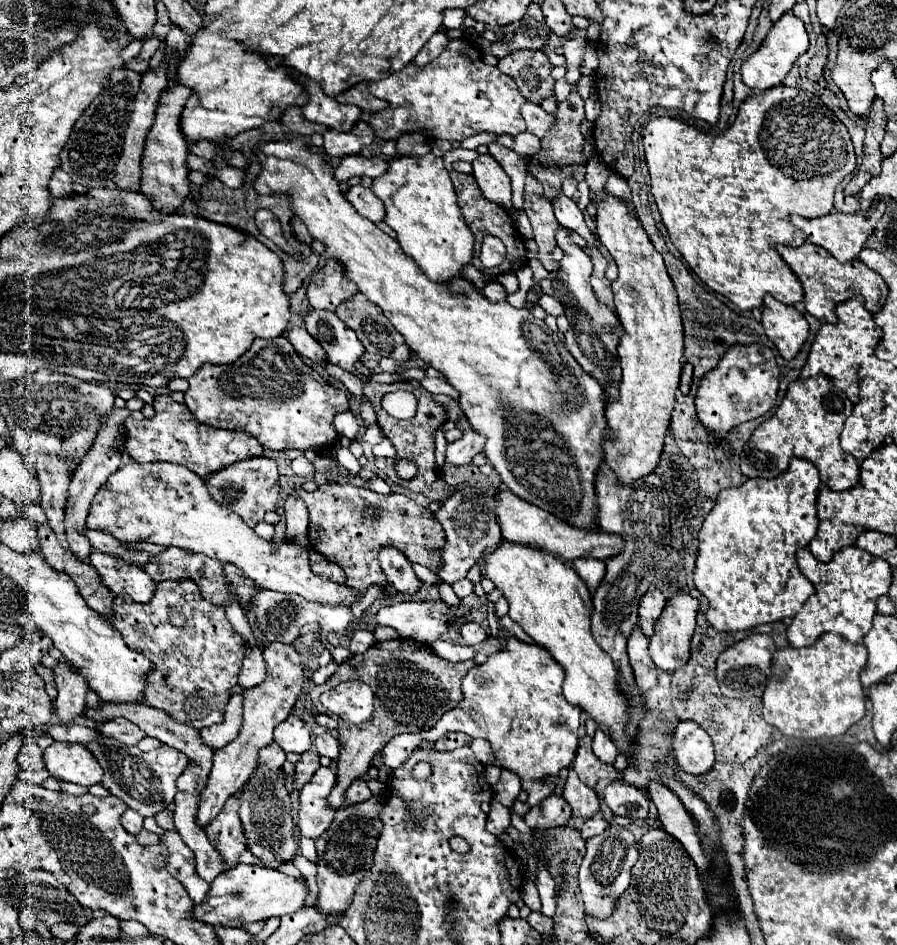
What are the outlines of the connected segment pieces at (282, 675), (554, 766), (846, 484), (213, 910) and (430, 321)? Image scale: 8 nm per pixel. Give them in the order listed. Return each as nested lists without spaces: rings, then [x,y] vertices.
[[[276,643],[266,645],[264,661],[266,661],[266,671],[268,671],[264,685],[244,691],[244,719],[242,719],[238,737],[234,741],[230,741],[226,747],[214,751],[214,767],[210,771],[204,791],[200,793],[200,805],[198,805],[198,813],[196,813],[196,823],[202,829],[216,819],[216,815],[220,813],[220,809],[224,807],[228,797],[232,797],[232,793],[236,795],[244,787],[252,769],[256,769],[258,751],[264,745],[272,743],[274,727],[290,715],[290,711],[302,691],[304,667],[302,667],[302,659],[300,659],[298,651],[292,645],[276,645]]]
[[[510,637],[504,651],[490,655],[484,665],[468,671],[462,679],[462,701],[430,731],[418,733],[420,741],[434,743],[446,731],[462,731],[470,737],[486,739],[496,763],[520,777],[522,791],[528,793],[528,805],[534,807],[554,793],[554,785],[544,779],[556,777],[560,769],[572,765],[578,749],[582,711],[564,701],[562,681],[564,669],[544,647]]]
[[[808,377],[808,379],[798,379],[798,381],[790,383],[780,407],[776,409],[776,413],[770,419],[766,419],[752,433],[752,437],[744,449],[744,457],[740,459],[742,473],[746,477],[772,479],[772,477],[776,477],[788,469],[788,463],[792,457],[802,457],[802,459],[808,459],[816,465],[816,469],[820,471],[822,483],[828,485],[830,489],[846,491],[846,489],[854,487],[858,483],[858,473],[860,473],[858,461],[850,453],[842,451],[840,441],[838,441],[838,437],[842,433],[842,425],[850,413],[852,413],[852,403],[848,401],[848,397],[840,389],[834,387],[834,383],[828,377]]]
[[[236,865],[236,867],[228,869],[226,873],[222,873],[220,877],[216,877],[216,881],[210,883],[210,891],[204,897],[204,901],[194,905],[190,913],[192,913],[192,919],[202,921],[212,927],[242,927],[246,923],[268,921],[270,917],[282,917],[288,913],[296,913],[302,907],[306,895],[308,895],[308,885],[300,879],[288,877],[276,869],[268,869],[262,865]]]
[[[272,141],[272,143],[260,143],[260,147],[258,147],[256,153],[258,153],[258,159],[260,159],[260,163],[262,163],[262,173],[258,175],[258,179],[256,179],[256,183],[254,183],[256,191],[258,191],[258,193],[264,193],[264,195],[280,195],[280,193],[290,195],[290,201],[292,201],[292,207],[294,207],[296,217],[300,217],[300,219],[306,223],[306,227],[308,227],[308,231],[310,231],[310,235],[312,235],[314,239],[318,239],[318,241],[322,241],[322,243],[326,245],[326,257],[336,257],[338,261],[342,261],[342,265],[346,267],[346,277],[358,285],[358,291],[360,291],[362,295],[366,295],[372,303],[376,303],[376,305],[382,309],[382,313],[386,315],[386,319],[404,335],[404,339],[406,339],[406,343],[410,345],[410,349],[412,349],[422,361],[426,361],[430,367],[434,367],[434,369],[438,369],[440,373],[446,375],[448,383],[460,393],[460,407],[462,407],[462,411],[466,413],[466,417],[468,417],[472,429],[478,429],[480,433],[484,433],[484,437],[486,437],[484,453],[486,453],[488,461],[494,465],[494,469],[500,473],[504,485],[506,485],[514,495],[518,495],[520,499],[524,499],[524,501],[528,501],[528,503],[534,503],[534,505],[538,505],[540,509],[550,511],[550,513],[554,513],[556,517],[566,519],[566,521],[572,523],[572,525],[580,525],[580,527],[592,527],[592,525],[596,525],[596,493],[594,493],[594,481],[596,481],[596,469],[598,469],[598,465],[602,463],[602,457],[604,457],[604,455],[602,455],[604,433],[608,433],[608,431],[606,431],[606,423],[604,423],[606,395],[604,395],[602,385],[600,385],[594,377],[590,377],[590,375],[578,365],[578,361],[570,355],[570,351],[566,349],[564,341],[562,341],[556,333],[552,333],[544,321],[536,319],[536,317],[530,313],[530,309],[526,309],[526,307],[524,307],[524,309],[516,309],[516,307],[512,307],[508,301],[490,303],[490,301],[488,301],[470,281],[466,281],[466,279],[456,279],[456,281],[452,281],[450,285],[436,285],[434,281],[430,281],[430,279],[420,271],[420,267],[416,265],[416,261],[414,261],[412,257],[408,257],[408,255],[400,249],[400,245],[398,245],[390,235],[382,233],[372,221],[360,217],[360,215],[348,205],[346,197],[344,197],[344,195],[340,193],[340,189],[338,189],[338,183],[334,181],[334,169],[326,163],[326,159],[324,159],[322,155],[310,151],[306,143],[302,143],[302,141]]]

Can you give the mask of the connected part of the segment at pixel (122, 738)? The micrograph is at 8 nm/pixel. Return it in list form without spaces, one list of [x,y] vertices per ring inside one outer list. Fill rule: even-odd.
[[[114,717],[114,719],[104,721],[100,725],[100,733],[104,737],[120,741],[122,745],[136,745],[140,739],[146,737],[146,733],[138,725],[134,725],[132,721],[124,719],[124,717]]]

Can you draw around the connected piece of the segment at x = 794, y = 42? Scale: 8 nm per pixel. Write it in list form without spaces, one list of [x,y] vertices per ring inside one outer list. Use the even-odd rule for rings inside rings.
[[[786,13],[784,17],[780,17],[780,21],[774,23],[774,27],[770,29],[762,47],[742,65],[742,81],[754,91],[766,91],[770,87],[776,87],[784,81],[784,77],[792,69],[794,61],[806,51],[808,51],[808,33],[804,29],[804,23],[798,17],[794,17],[792,13]]]

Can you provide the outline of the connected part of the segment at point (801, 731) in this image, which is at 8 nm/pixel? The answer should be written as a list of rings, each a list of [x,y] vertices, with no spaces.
[[[824,633],[810,647],[778,649],[772,659],[772,677],[762,695],[764,719],[788,737],[818,739],[818,737],[844,735],[866,713],[866,695],[860,683],[860,671],[864,665],[866,665],[866,647],[862,643],[850,643],[848,639],[836,633]]]

